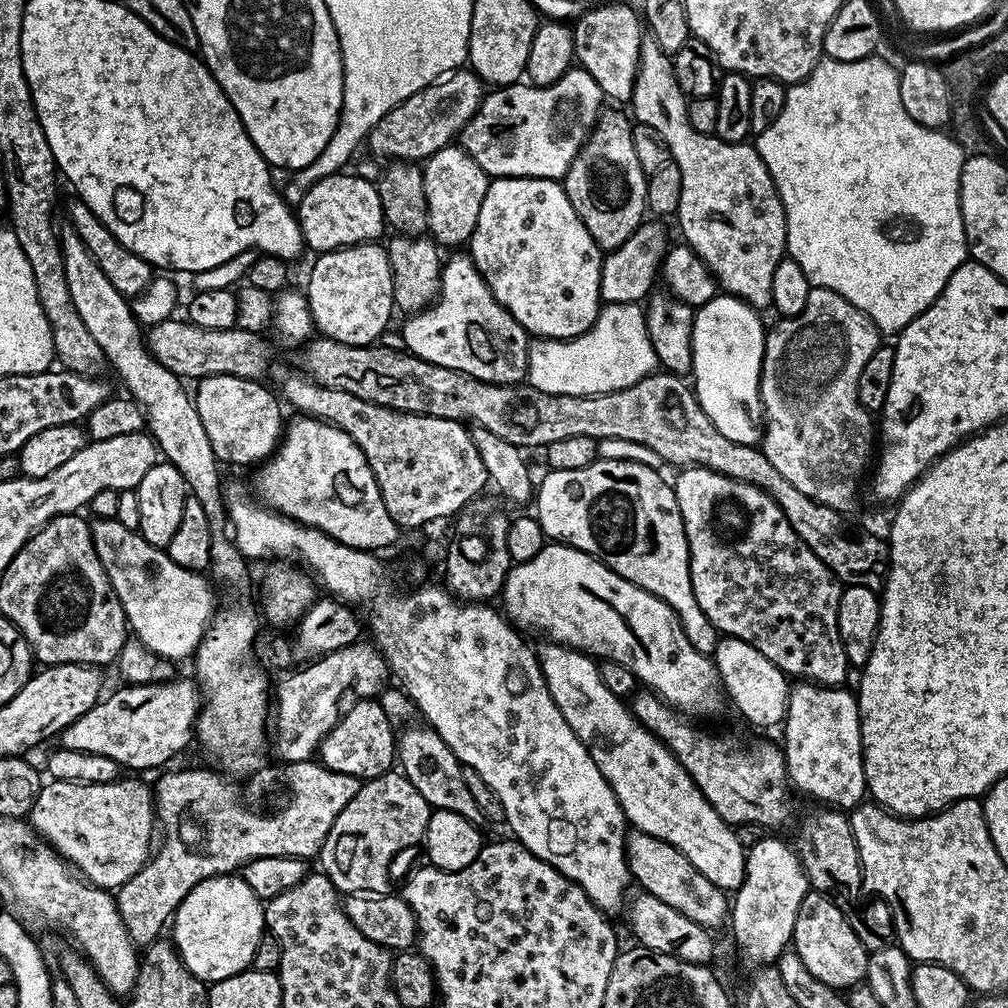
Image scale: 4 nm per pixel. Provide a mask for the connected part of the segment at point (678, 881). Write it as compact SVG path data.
M633 831L626 840L628 868L632 871L635 883L641 884L643 891L649 896L658 898L658 902L666 902L666 906L674 906L678 914L686 914L690 922L698 922L698 926L709 930L725 927L730 916L730 896L725 889L714 886L686 854L682 854L670 842L662 842L662 838L654 838L645 832Z

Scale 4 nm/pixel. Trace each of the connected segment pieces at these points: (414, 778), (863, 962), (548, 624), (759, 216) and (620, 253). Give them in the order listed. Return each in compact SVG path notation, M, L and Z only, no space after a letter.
M421 726L421 728L407 727L399 733L396 742L398 753L398 768L404 777L426 798L426 802L434 810L450 810L454 814L462 814L462 818L476 822L481 819L480 807L474 802L474 794L470 794L470 786L466 786L466 778L462 778L462 765L460 760L442 742L442 738L433 728Z
M810 890L802 898L802 906L798 906L791 947L798 958L802 958L802 966L806 966L806 970L810 970L818 982L826 982L826 986L837 990L851 990L868 974L870 952L862 946L860 935L825 893Z
M559 542L545 543L534 558L512 565L504 583L503 600L503 615L517 629L533 628L536 632L548 632L549 641L562 644L565 648L575 648L601 661L613 660L626 666L645 689L655 692L678 712L712 712L720 704L722 688L716 666L705 653L696 649L690 638L686 638L676 611L582 550Z
M651 38L645 39L640 48L640 69L630 101L631 115L635 123L654 126L654 130L662 134L666 146L670 146L672 163L678 166L678 170L682 170L682 202L678 202L675 219L680 220L680 228L684 231L683 243L704 260L709 271L716 277L717 285L727 295L746 301L751 308L767 309L772 302L770 286L774 282L774 266L785 259L788 243L784 207L776 194L776 184L770 170L766 170L766 162L762 162L760 153L751 143L731 144L718 139L714 134L707 136L694 130L688 117L688 101L689 97L678 86L678 78L674 78L672 56L663 52L658 42Z
M645 222L640 225L620 248L603 257L604 265L600 275L600 298L604 304L640 304L647 301L650 293L657 287L657 278L661 275L664 258L668 253L670 241L663 223Z

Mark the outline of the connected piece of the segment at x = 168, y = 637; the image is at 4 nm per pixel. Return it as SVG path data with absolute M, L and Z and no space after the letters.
M93 519L90 527L94 550L110 578L131 635L163 660L189 659L218 608L209 577L178 566L165 549L150 546L137 529L122 526L118 519Z

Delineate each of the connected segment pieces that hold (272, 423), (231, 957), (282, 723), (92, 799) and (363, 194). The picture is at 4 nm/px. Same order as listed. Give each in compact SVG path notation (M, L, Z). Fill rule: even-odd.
M230 374L206 376L194 388L194 403L198 410L198 418L202 418L202 426L206 430L206 438L210 438L210 446L214 450L217 460L228 464L259 465L269 459L276 451L281 439L282 429L285 427L285 417L280 417L281 401L258 380L247 380Z
M239 875L215 876L202 881L190 890L190 894L186 894L186 898L176 907L175 916L171 917L170 932L171 928L170 939L190 974L205 982L230 978L253 963L259 942L266 933L264 904Z
M357 642L342 650L313 659L303 665L301 672L292 672L280 685L274 688L274 724L276 720L276 752L284 762L310 760L317 755L320 742L328 731L340 721L342 707L340 703L353 692L356 700L370 700L379 697L390 680L390 669L384 661L380 649L371 642Z
M121 778L110 782L109 784L79 784L78 782L62 782L61 780L49 779L47 783L41 787L38 798L34 802L30 813L30 823L32 829L42 837L51 848L60 855L73 869L78 870L79 875L83 877L87 883L96 885L97 888L105 890L118 890L130 878L134 878L134 874L138 874L138 870L142 870L142 866L150 859L154 851L154 840L152 844L152 828L157 827L158 821L156 819L156 802L154 799L154 792L151 787L148 788L143 784L143 779L132 778L136 780L127 780Z
M354 174L327 176L310 186L299 202L298 219L305 245L316 254L379 241L386 229L379 187Z

